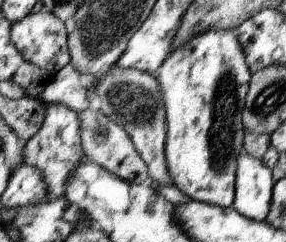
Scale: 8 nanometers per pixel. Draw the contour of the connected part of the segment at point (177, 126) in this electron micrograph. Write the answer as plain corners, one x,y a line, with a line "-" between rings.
209,29
192,36
164,60
156,73
165,107
165,160
174,185
191,200
232,207
235,200
235,173
238,156
243,152
245,127
241,115
251,73
239,44
236,30

